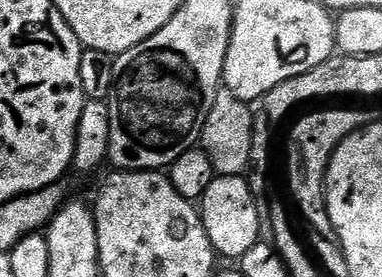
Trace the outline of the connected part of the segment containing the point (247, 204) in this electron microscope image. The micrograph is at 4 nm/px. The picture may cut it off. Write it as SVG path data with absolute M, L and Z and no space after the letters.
M227 176L214 177L207 192L199 199L199 213L207 228L207 236L211 240L214 251L222 259L240 260L245 253L262 241L261 217L257 207L258 195L249 187L248 177Z

